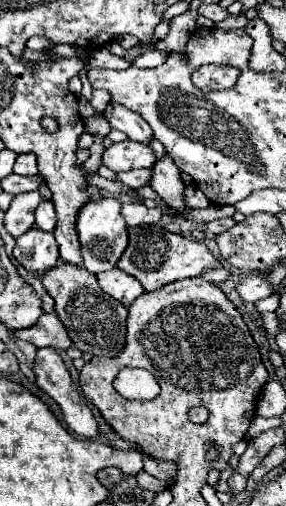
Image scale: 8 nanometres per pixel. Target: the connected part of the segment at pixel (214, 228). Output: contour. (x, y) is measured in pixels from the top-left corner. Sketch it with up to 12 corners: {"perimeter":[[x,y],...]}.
{"perimeter":[[233,219],[207,223],[205,231],[219,235],[235,225]]}

